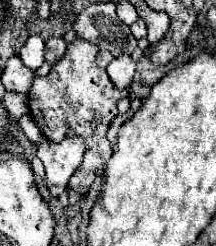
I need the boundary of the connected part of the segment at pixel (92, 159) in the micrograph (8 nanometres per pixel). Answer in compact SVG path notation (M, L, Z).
M83 39L71 43L65 55L51 67L45 77L35 77L33 87L29 91L31 119L41 127L47 139L55 143L63 141L65 131L71 127L85 141L83 163L69 181L69 187L79 195L87 195L91 183L103 175L103 167L113 155L111 143L107 149L103 133L107 131L111 119L117 115L117 103L121 99L121 91L111 85L107 71L95 63L97 51L97 45Z

